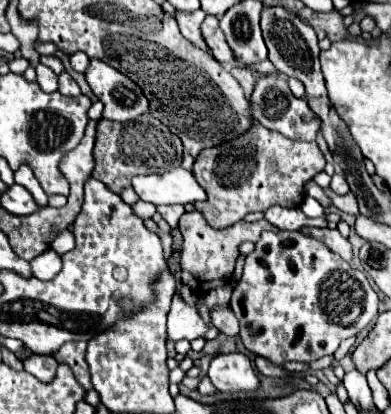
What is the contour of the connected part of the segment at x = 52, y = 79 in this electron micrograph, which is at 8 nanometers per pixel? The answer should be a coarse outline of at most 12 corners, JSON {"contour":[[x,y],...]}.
{"contour":[[38,64],[38,84],[44,92],[58,90],[58,74]]}

